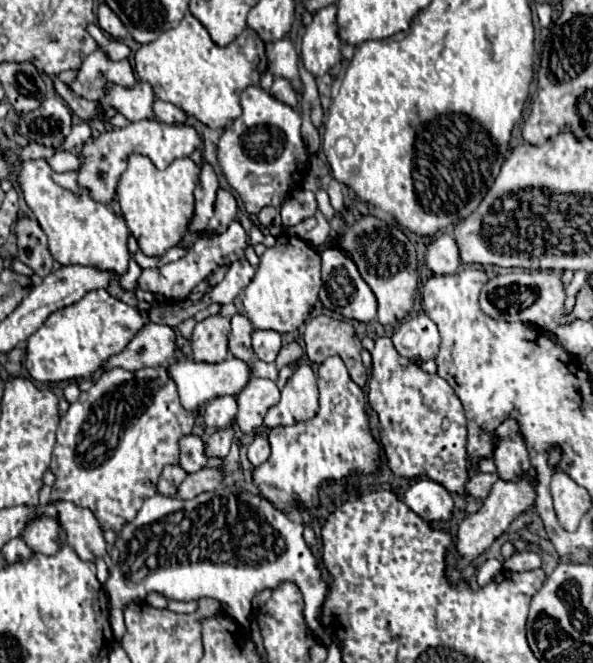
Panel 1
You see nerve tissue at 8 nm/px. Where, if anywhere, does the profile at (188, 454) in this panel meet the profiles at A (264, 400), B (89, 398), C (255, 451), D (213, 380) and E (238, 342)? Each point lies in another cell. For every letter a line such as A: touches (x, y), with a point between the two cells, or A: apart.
A: apart
B: touches (179, 447)
C: apart
D: apart
E: apart

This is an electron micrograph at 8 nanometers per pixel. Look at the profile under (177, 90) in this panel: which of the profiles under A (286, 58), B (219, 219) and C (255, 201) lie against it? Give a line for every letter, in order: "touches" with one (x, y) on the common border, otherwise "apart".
A: touches (267, 56)
B: apart
C: touches (240, 104)

